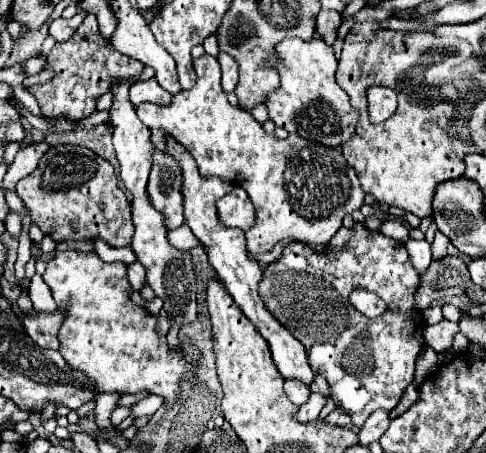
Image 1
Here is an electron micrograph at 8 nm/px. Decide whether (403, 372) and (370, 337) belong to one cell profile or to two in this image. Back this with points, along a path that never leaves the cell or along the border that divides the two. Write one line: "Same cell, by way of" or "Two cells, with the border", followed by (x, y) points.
Same cell, by way of (393, 350)

